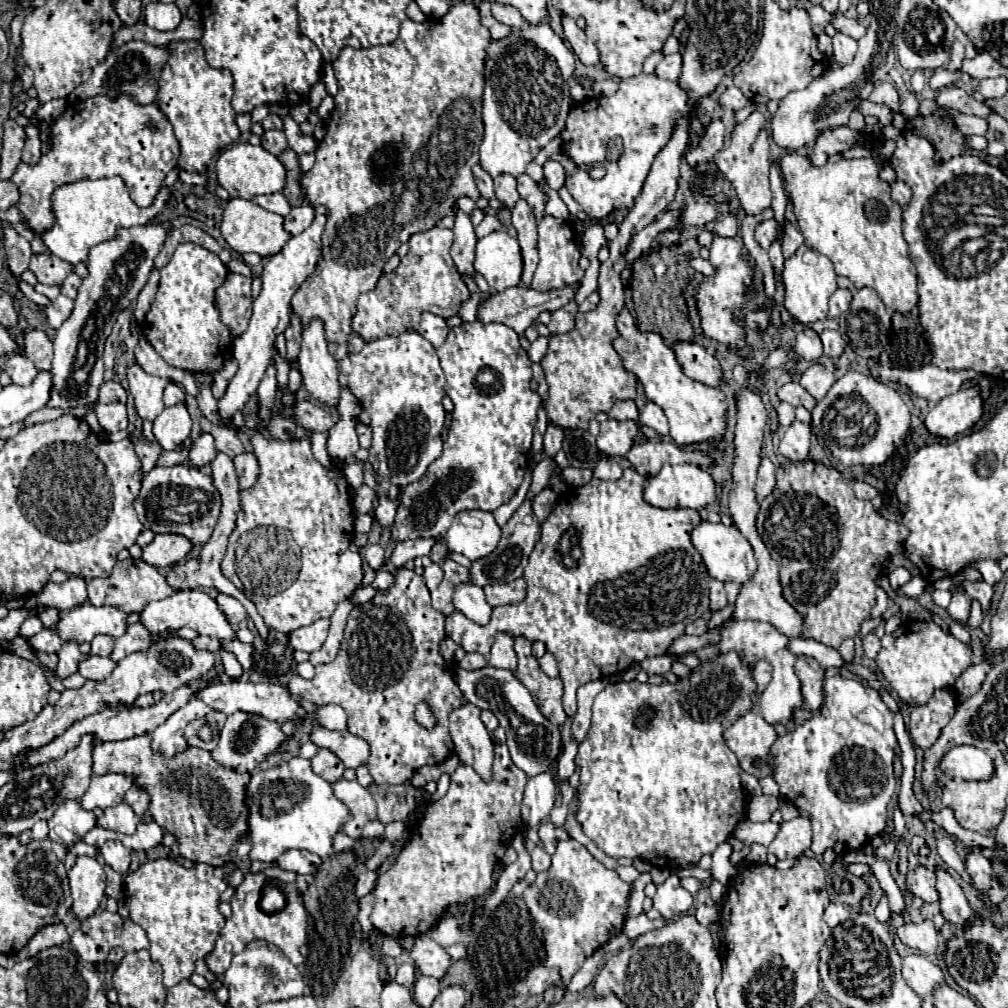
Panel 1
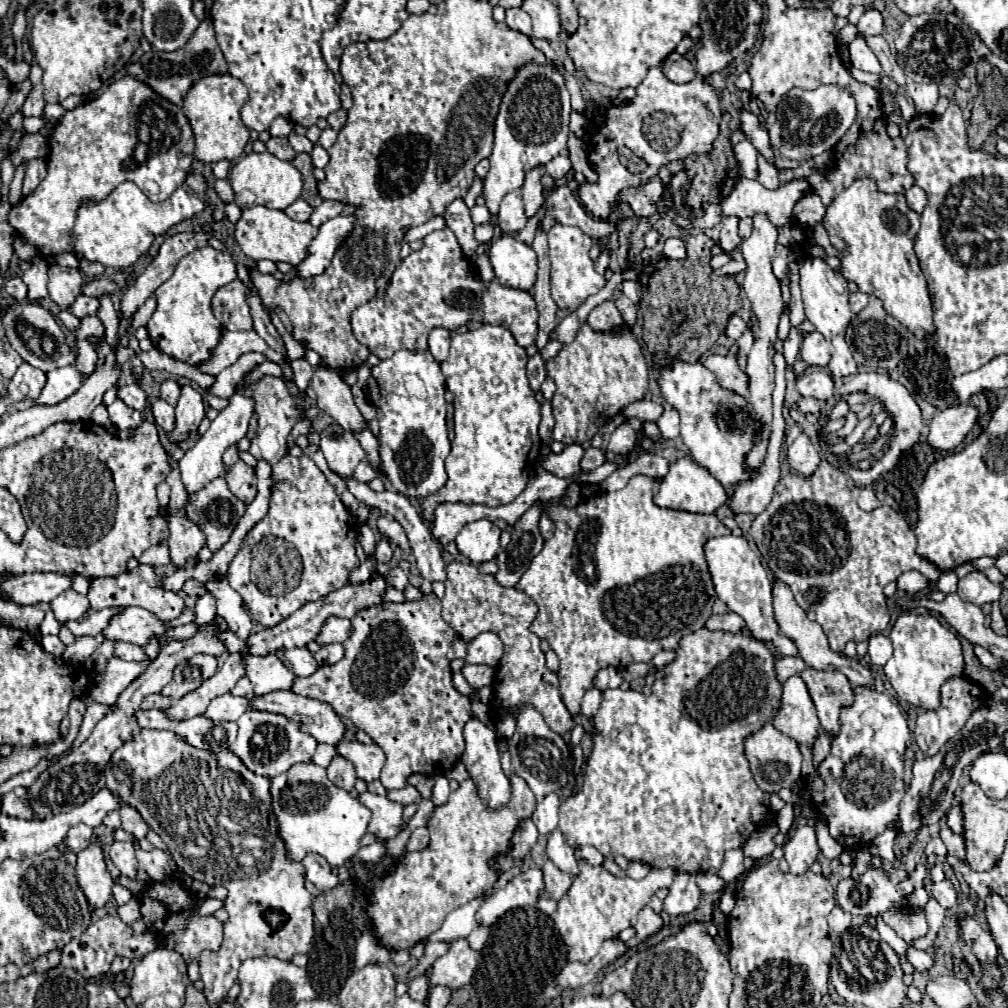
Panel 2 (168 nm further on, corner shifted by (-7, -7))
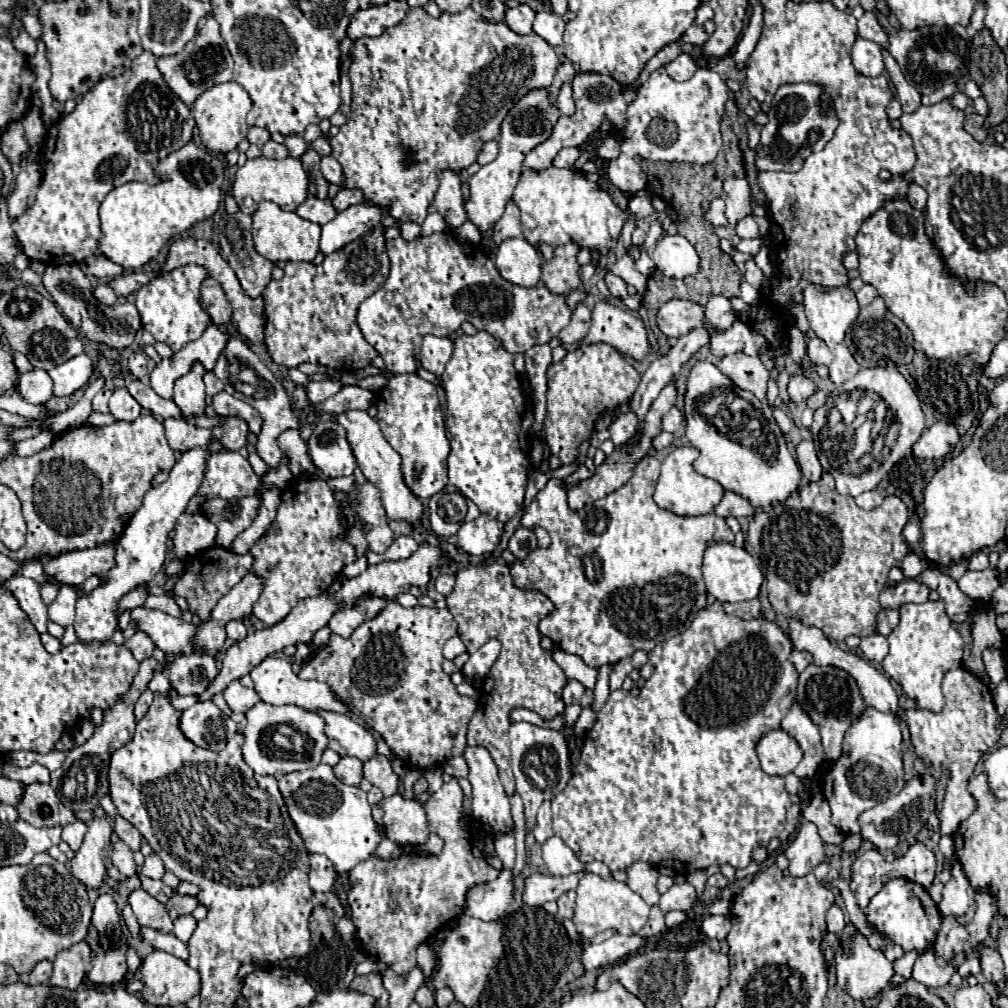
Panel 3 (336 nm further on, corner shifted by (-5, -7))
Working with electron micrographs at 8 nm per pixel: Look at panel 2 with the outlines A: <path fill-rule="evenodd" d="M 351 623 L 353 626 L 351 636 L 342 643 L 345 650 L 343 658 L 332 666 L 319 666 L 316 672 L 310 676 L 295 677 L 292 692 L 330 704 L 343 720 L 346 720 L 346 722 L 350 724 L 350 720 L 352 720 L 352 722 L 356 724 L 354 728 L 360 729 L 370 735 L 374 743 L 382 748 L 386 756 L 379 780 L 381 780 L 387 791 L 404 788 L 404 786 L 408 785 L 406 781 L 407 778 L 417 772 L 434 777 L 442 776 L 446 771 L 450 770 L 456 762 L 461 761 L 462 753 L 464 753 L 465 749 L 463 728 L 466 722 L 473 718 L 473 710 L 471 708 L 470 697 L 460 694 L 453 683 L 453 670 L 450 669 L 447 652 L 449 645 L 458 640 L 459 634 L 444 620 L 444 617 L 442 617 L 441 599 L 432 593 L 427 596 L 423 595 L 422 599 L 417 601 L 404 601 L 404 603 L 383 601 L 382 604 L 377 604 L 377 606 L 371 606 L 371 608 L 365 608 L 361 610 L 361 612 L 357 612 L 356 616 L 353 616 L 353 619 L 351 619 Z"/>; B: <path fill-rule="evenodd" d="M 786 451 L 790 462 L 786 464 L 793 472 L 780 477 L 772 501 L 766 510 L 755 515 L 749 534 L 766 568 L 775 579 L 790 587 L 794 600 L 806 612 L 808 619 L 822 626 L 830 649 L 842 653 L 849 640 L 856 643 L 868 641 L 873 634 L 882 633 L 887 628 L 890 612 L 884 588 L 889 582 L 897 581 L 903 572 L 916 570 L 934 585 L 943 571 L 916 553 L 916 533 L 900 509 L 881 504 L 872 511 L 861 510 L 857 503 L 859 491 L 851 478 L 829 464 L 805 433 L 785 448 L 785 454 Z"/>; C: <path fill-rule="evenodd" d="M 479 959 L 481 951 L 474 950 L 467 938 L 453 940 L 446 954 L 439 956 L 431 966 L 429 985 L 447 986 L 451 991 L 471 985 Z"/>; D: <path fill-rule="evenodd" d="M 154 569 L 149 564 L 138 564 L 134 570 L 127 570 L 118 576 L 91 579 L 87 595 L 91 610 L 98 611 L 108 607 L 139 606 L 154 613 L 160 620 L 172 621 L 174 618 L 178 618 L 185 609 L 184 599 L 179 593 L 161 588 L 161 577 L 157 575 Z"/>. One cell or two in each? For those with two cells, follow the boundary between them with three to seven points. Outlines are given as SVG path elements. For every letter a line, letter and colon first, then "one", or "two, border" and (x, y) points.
A: one
B: two, border (822, 457), (810, 475), (804, 475), (796, 471), (793, 472)
C: one
D: one

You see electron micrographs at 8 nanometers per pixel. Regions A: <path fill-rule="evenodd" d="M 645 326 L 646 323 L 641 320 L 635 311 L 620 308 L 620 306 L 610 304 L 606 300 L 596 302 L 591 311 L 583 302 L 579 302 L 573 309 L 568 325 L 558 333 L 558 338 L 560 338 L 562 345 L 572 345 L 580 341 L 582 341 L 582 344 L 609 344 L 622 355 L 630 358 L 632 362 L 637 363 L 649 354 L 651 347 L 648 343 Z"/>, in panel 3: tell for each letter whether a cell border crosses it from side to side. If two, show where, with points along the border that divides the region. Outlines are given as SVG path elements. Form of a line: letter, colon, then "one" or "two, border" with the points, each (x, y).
A: two, border (591, 311), (590, 325), (582, 340)

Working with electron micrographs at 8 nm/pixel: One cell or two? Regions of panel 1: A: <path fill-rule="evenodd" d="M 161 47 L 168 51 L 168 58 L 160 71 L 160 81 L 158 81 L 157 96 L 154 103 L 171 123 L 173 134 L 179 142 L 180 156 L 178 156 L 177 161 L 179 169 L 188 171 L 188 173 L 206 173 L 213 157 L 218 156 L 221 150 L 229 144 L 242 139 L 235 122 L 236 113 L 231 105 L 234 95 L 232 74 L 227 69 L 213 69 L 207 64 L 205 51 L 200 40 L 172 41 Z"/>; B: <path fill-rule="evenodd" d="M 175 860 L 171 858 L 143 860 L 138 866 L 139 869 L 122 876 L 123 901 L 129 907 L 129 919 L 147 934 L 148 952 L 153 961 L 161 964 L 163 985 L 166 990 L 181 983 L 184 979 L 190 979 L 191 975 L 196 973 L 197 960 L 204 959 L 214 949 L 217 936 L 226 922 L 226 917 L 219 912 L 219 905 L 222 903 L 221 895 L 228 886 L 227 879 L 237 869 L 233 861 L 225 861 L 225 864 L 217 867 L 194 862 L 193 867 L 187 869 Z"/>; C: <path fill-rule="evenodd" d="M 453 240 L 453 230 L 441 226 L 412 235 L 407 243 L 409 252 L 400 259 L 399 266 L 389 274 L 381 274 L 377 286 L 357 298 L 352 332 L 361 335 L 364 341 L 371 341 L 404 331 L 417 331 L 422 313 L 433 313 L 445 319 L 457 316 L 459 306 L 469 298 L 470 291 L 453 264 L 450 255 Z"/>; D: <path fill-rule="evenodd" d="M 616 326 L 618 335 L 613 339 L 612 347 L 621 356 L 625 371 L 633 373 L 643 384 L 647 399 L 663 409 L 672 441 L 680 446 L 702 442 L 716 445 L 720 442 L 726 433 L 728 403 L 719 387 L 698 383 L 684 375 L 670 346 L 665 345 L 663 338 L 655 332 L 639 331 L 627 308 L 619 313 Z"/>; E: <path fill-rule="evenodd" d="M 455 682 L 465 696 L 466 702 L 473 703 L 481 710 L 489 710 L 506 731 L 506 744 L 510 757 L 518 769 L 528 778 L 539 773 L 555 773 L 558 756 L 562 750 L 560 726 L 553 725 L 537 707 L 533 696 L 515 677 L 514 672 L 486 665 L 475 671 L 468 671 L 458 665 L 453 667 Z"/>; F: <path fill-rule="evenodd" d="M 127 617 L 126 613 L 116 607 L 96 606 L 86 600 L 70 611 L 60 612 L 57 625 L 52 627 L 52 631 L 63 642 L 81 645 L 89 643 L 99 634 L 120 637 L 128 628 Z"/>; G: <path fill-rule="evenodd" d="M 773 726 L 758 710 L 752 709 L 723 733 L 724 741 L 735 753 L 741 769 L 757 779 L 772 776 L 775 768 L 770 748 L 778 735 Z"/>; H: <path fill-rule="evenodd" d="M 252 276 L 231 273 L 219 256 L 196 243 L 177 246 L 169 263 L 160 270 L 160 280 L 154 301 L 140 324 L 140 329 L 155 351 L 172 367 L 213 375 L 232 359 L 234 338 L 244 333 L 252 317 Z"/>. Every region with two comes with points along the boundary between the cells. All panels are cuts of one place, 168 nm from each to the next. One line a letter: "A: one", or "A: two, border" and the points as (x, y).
A: one
B: one
C: one
D: one
E: one
F: one
G: one
H: two, border (229, 271), (214, 296), (220, 319), (234, 337)

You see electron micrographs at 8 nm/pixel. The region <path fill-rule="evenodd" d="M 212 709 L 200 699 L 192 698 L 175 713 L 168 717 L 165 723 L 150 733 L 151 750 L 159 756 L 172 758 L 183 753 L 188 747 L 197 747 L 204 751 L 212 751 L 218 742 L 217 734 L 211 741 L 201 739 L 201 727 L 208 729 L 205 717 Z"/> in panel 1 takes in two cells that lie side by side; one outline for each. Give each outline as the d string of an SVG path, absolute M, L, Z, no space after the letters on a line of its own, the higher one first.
M192 698L175 713L168 717L165 723L155 728L150 733L151 750L159 756L172 758L178 753L183 753L188 748L185 740L185 726L195 719L205 718L212 709L200 699Z
M205 718L195 719L188 723L184 730L185 740L187 740L188 747L197 747L210 752L216 747L218 736L217 734L214 734L213 737L211 737L211 741L201 739L201 733L199 733L199 731L201 731L201 727L203 727L203 729L208 729L209 727Z

